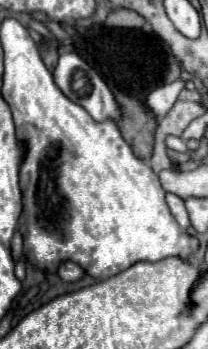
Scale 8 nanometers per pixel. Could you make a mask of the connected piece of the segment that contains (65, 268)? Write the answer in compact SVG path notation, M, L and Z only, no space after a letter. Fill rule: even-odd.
M62 261L60 267L58 267L58 275L60 275L60 279L64 279L64 281L78 281L78 279L84 275L84 269L82 269L78 263Z

